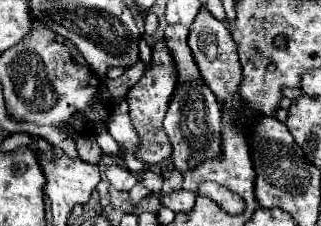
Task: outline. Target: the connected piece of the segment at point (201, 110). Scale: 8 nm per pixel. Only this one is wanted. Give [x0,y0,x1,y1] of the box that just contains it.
[164,26,222,172]

